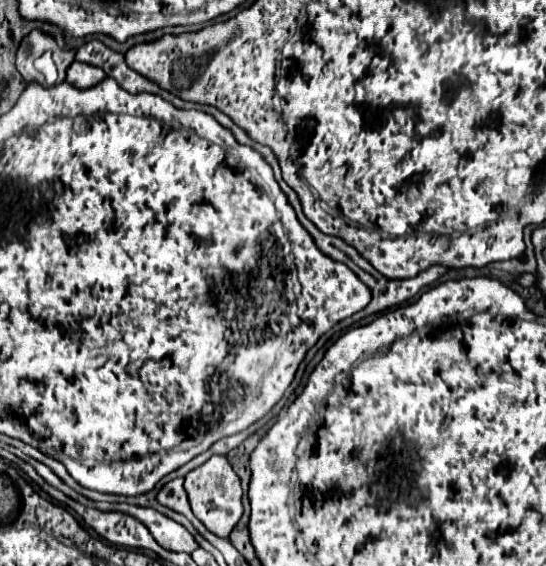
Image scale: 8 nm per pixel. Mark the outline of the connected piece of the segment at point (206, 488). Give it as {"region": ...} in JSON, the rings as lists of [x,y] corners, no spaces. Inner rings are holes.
{"region":[[[213,455],[207,463],[203,463],[201,467],[193,469],[187,477],[185,477],[185,491],[189,495],[189,503],[193,513],[199,517],[199,521],[215,535],[219,537],[227,537],[237,521],[243,515],[243,505],[241,505],[241,481],[237,477],[237,473],[233,471],[233,467],[229,465],[227,457],[223,455]]]}

